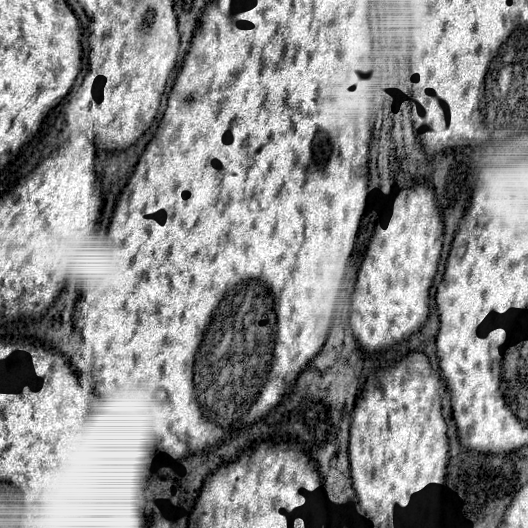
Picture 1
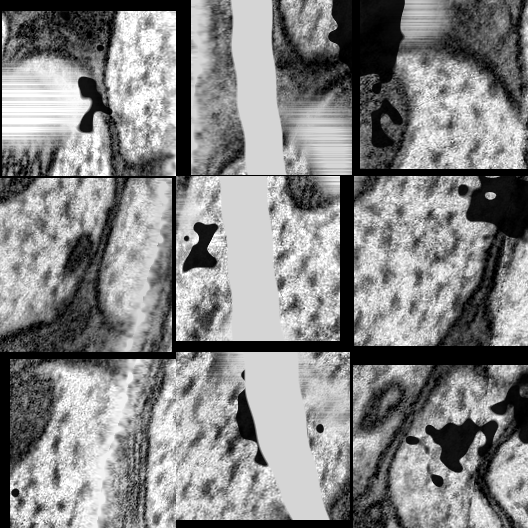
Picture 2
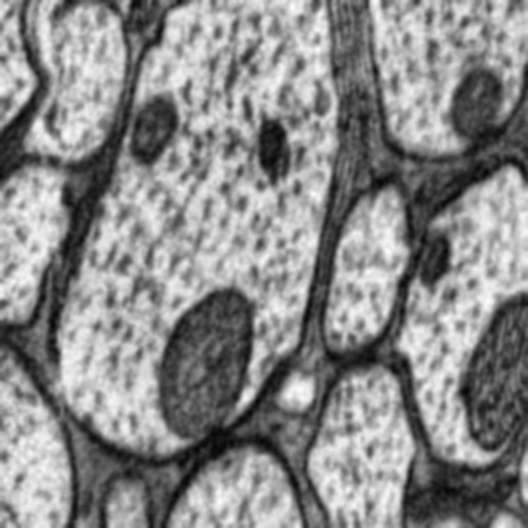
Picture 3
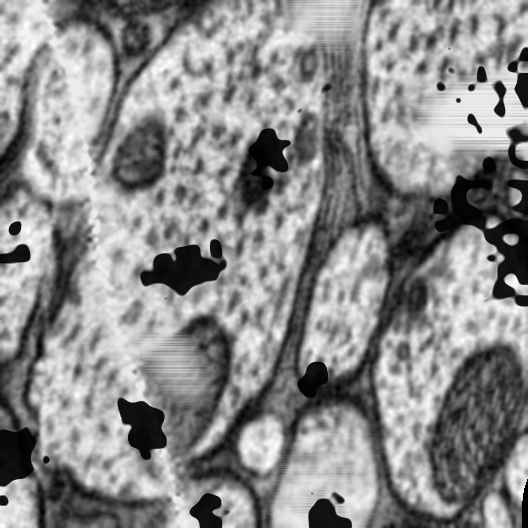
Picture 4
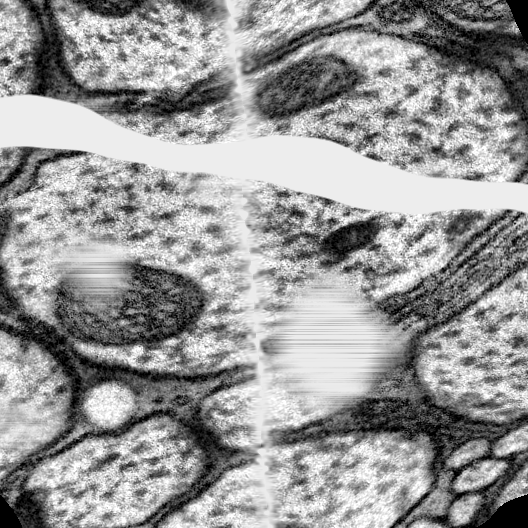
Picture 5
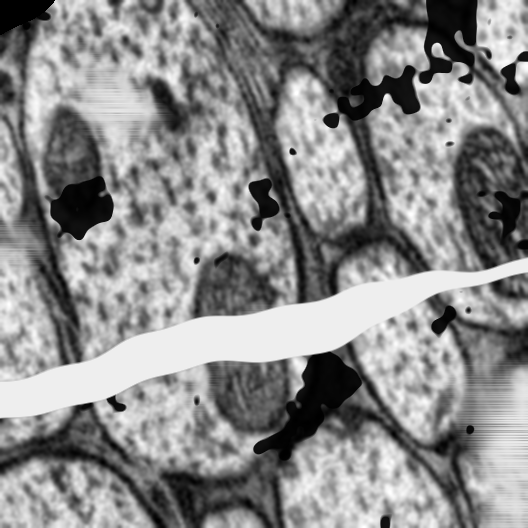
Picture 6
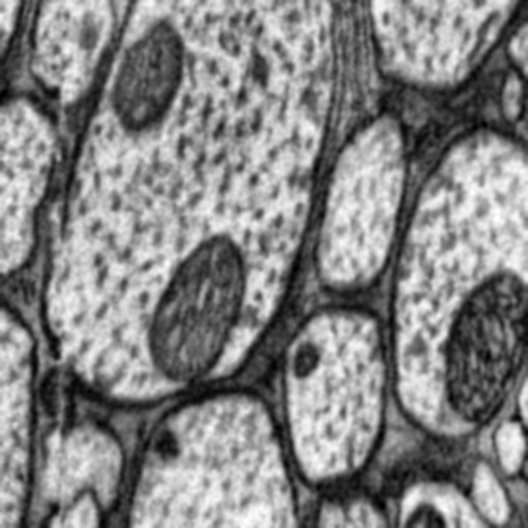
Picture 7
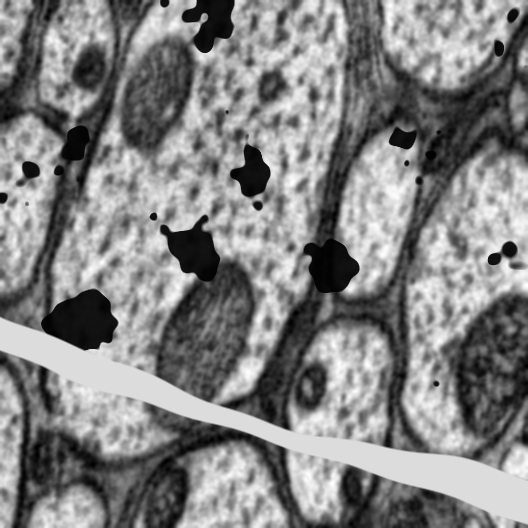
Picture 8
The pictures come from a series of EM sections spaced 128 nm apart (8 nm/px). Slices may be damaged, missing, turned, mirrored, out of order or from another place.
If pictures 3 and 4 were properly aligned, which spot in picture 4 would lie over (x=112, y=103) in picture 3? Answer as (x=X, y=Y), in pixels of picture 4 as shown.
(x=97, y=141)

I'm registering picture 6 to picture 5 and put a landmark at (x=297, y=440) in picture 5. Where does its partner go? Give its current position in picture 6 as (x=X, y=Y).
(x=376, y=156)

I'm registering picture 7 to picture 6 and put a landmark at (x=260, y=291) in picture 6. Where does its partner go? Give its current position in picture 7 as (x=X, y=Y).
(x=240, y=309)

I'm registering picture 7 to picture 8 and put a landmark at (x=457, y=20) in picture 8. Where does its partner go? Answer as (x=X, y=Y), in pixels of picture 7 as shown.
(x=444, y=0)

